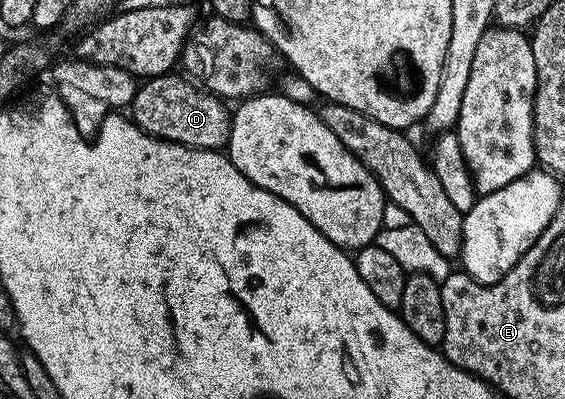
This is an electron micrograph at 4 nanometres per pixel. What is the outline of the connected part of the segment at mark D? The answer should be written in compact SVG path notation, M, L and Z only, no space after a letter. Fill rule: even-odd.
M174 74L157 75L155 79L145 80L139 86L128 108L136 126L158 139L185 147L199 147L205 151L225 148L230 136L231 116L227 104L189 78Z

